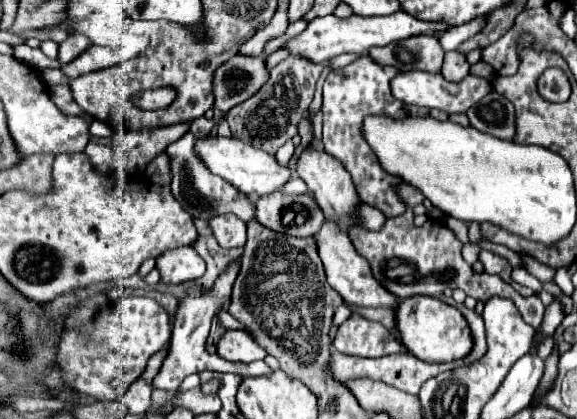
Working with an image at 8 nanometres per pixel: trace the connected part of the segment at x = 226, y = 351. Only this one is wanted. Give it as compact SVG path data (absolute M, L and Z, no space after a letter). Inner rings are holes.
M226 330L216 344L218 354L230 362L254 362L266 358L266 350L258 346L250 334L242 330Z

